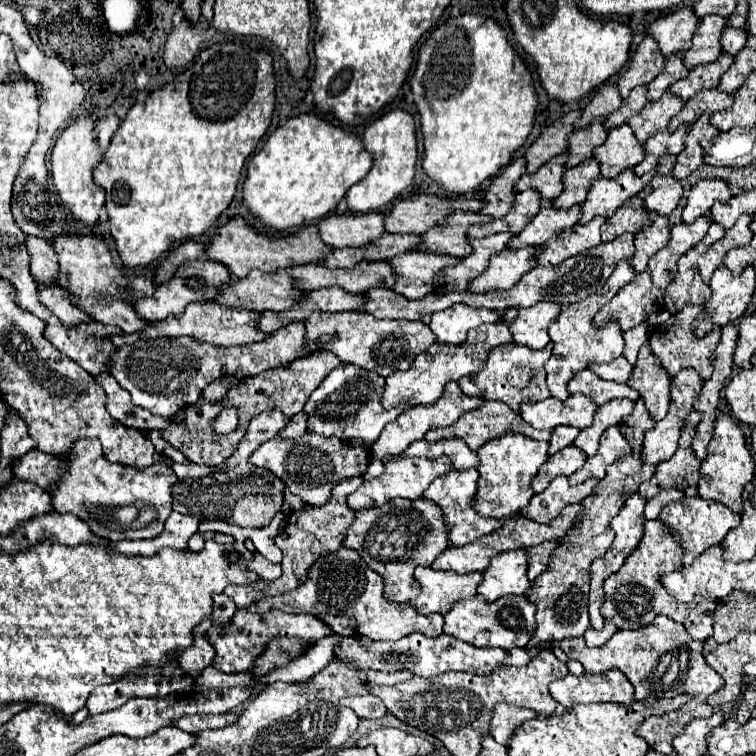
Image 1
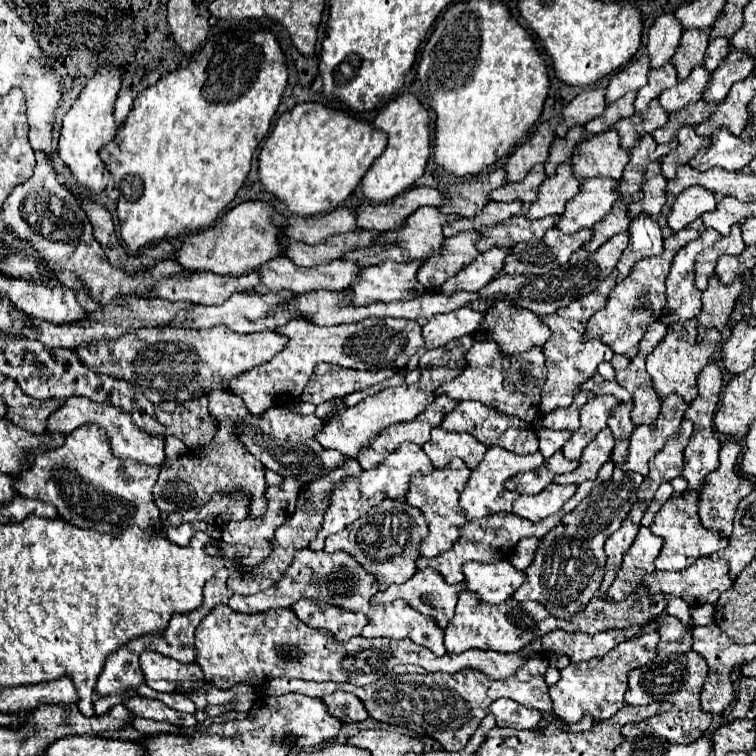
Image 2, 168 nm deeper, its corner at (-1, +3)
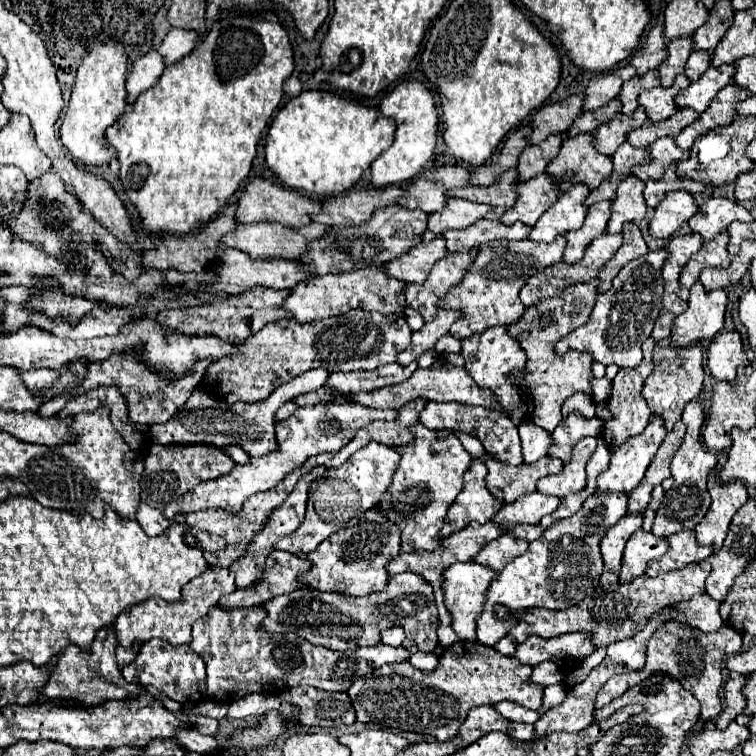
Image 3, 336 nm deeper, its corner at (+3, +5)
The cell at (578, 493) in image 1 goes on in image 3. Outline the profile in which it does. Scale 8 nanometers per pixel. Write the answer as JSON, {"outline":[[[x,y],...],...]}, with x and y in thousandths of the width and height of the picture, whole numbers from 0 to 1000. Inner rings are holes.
{"outline":[[[706,649],[683,660],[677,668],[667,668],[651,684],[651,689],[664,700],[672,700],[677,694],[709,694],[720,681],[730,679],[738,668],[741,668],[741,660],[720,657],[717,652]]]}

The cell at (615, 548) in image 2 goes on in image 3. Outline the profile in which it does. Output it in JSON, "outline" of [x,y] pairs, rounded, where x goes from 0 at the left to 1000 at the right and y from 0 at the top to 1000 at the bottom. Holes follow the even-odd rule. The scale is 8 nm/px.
{"outline":[[[825,681],[812,697],[804,700],[804,705],[794,716],[794,729],[799,737],[799,758],[794,761],[796,774],[815,774],[817,771],[817,755],[820,755],[820,739],[825,731],[825,721],[833,713],[839,702],[849,697],[849,681]]]}

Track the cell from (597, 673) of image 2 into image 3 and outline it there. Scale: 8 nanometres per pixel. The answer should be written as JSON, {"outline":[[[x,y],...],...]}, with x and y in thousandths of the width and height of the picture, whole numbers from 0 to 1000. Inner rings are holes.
{"outline":[[[881,827],[878,832],[868,835],[862,840],[862,848],[857,851],[854,882],[847,890],[828,890],[828,893],[817,893],[817,896],[804,898],[799,903],[799,909],[791,914],[788,938],[799,935],[810,925],[820,922],[833,909],[844,906],[847,901],[857,898],[860,893],[878,890],[878,893],[884,893],[889,898],[897,898],[899,906],[926,927],[926,935],[929,935],[926,954],[915,964],[915,970],[921,970],[921,967],[926,967],[931,962],[931,956],[937,951],[944,951],[955,940],[955,930],[952,930],[952,922],[950,922],[952,906],[955,906],[955,877],[958,877],[958,872],[963,866],[976,864],[979,856],[981,856],[979,837],[974,837],[971,832],[963,832],[963,827],[958,832],[947,835],[947,837],[926,837],[921,832],[899,832],[899,827]]]}

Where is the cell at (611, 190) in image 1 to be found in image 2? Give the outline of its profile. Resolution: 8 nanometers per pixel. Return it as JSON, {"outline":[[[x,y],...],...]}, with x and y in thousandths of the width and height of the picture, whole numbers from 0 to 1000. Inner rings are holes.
{"outline":[[[772,237],[767,258],[754,263],[749,279],[741,290],[741,306],[746,308],[762,308],[772,300],[786,300],[799,284],[807,279],[807,271],[823,258],[817,255],[817,239],[807,237]]]}

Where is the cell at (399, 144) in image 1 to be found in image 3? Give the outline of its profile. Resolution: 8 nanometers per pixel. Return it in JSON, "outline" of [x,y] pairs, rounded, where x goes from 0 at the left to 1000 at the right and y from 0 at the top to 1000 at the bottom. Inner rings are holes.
{"outline":[[[532,107],[526,110],[516,123],[508,126],[503,136],[503,147],[521,157],[526,171],[521,179],[519,194],[513,194],[489,221],[492,229],[492,247],[505,250],[513,245],[532,245],[542,237],[548,237],[563,213],[571,208],[577,194],[577,179],[579,179],[579,144],[574,126],[569,118],[556,107]]]}

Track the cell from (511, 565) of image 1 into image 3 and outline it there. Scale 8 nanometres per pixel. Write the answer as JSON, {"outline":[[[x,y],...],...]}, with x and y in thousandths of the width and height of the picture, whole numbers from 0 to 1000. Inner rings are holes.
{"outline":[[[619,742],[619,745],[595,747],[585,763],[587,763],[585,769],[587,798],[598,813],[598,832],[608,840],[611,848],[627,848],[630,845],[630,816],[640,806],[640,790],[643,790],[646,774],[651,771],[651,763],[656,763],[656,755],[640,753],[640,747]]]}

